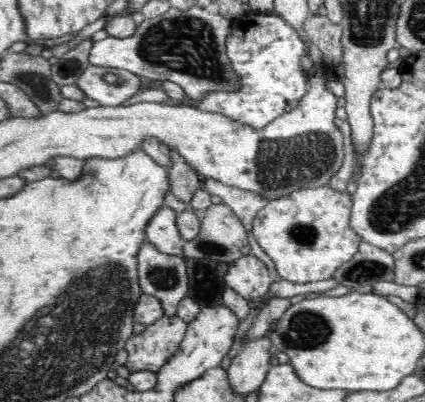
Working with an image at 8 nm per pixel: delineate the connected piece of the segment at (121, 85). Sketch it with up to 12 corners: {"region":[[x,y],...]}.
{"region":[[89,65],[75,85],[88,103],[129,103],[145,89],[134,73]]}

